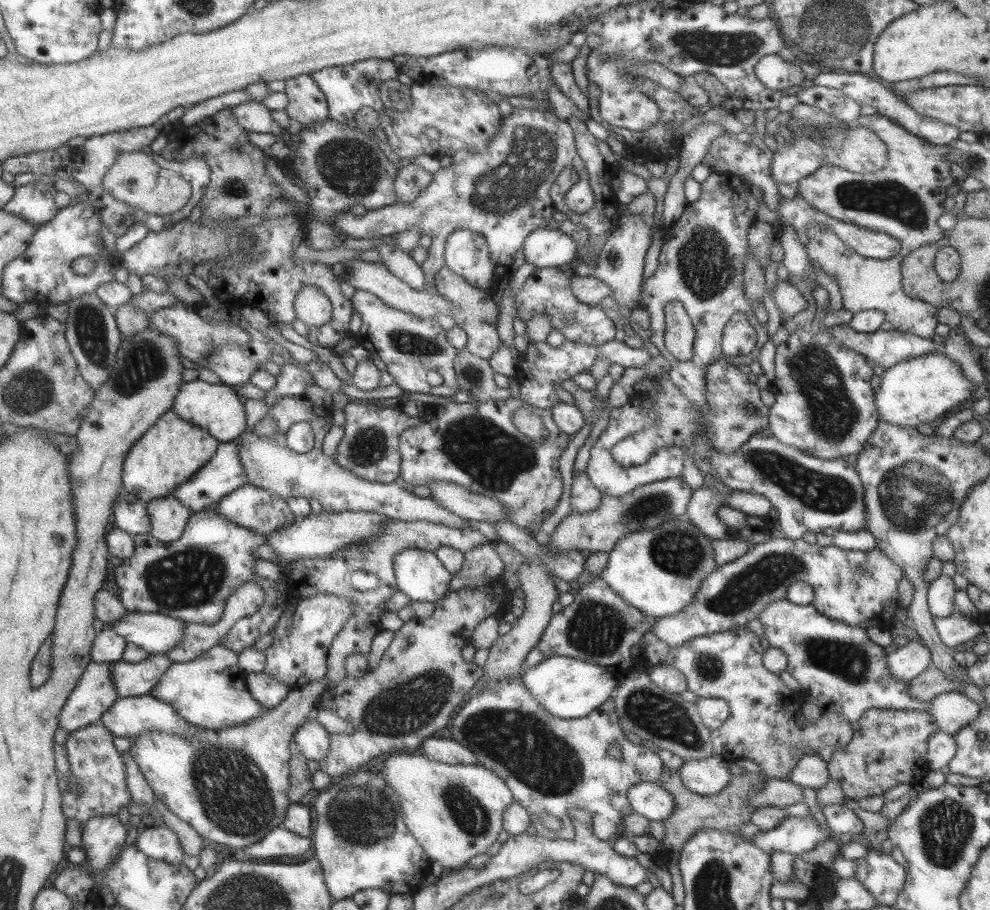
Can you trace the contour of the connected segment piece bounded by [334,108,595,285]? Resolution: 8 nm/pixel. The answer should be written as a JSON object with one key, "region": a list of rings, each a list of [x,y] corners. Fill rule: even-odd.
{"region":[[[513,108],[513,113],[508,114],[508,116],[502,116],[502,124],[500,124],[500,130],[496,132],[496,136],[492,136],[492,140],[488,142],[488,148],[486,150],[460,150],[453,156],[453,163],[448,167],[442,167],[435,175],[433,175],[433,181],[420,192],[420,196],[414,200],[414,202],[408,202],[408,204],[400,204],[398,202],[379,209],[367,209],[366,214],[363,216],[357,216],[353,213],[349,212],[338,212],[338,216],[336,216],[336,222],[334,225],[340,229],[340,232],[346,234],[346,236],[352,236],[354,238],[384,238],[388,240],[390,237],[396,234],[404,233],[408,228],[418,228],[420,233],[426,232],[428,236],[432,236],[434,239],[433,249],[431,250],[431,255],[424,261],[424,264],[421,266],[422,270],[424,270],[425,281],[427,284],[434,284],[436,278],[436,272],[440,272],[442,268],[445,266],[445,248],[446,241],[448,240],[448,235],[452,234],[452,232],[456,230],[468,229],[472,230],[472,232],[476,232],[476,234],[482,234],[484,238],[486,238],[486,242],[488,242],[488,250],[490,252],[490,258],[492,258],[495,263],[495,276],[497,279],[509,279],[513,276],[513,273],[525,263],[524,260],[524,251],[522,251],[522,246],[524,246],[524,240],[526,240],[526,236],[530,234],[530,232],[536,230],[537,228],[546,228],[548,226],[548,222],[552,220],[552,215],[555,212],[555,208],[552,204],[552,198],[550,197],[550,188],[552,188],[552,184],[554,184],[554,180],[558,178],[558,174],[566,168],[566,166],[573,166],[578,174],[580,174],[580,182],[578,182],[578,200],[574,200],[572,204],[576,204],[574,206],[574,210],[576,213],[583,214],[588,211],[588,209],[592,208],[595,203],[595,196],[591,186],[588,186],[588,176],[589,172],[586,172],[586,165],[584,159],[578,154],[576,145],[575,145],[575,136],[572,127],[570,126],[568,119],[554,120],[554,115],[552,115],[552,120],[542,120],[542,111],[538,109],[530,109],[530,108]]]}

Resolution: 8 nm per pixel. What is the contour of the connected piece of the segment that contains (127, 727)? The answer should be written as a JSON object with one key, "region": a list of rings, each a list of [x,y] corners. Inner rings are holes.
{"region":[[[144,694],[144,696],[126,696],[126,698],[118,697],[116,702],[100,716],[100,723],[110,729],[115,737],[126,737],[134,739],[142,732],[148,730],[160,730],[160,732],[168,732],[168,734],[184,734],[184,736],[194,736],[198,732],[198,726],[193,725],[180,717],[174,707],[158,698]]]}

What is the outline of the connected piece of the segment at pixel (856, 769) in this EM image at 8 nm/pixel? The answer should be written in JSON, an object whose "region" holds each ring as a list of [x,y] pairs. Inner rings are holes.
{"region":[[[870,708],[862,714],[860,717],[860,728],[858,730],[854,730],[854,734],[852,740],[848,742],[848,744],[838,747],[833,750],[833,757],[830,761],[828,761],[827,769],[829,772],[829,778],[834,779],[838,785],[840,785],[844,791],[844,795],[846,795],[848,800],[862,800],[867,797],[882,797],[887,791],[892,789],[894,786],[901,784],[910,784],[912,786],[918,786],[921,782],[925,781],[925,776],[931,771],[928,766],[928,738],[934,735],[934,732],[940,731],[940,727],[938,727],[938,723],[936,723],[936,719],[932,714],[926,712],[922,712],[920,710],[894,710],[894,709],[884,709],[884,708]]]}

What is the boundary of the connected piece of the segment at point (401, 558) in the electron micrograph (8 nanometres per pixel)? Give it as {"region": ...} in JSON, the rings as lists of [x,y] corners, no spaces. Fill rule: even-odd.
{"region":[[[422,548],[400,550],[394,558],[394,574],[399,591],[404,592],[412,600],[433,603],[447,596],[450,590],[450,580],[454,576],[444,568],[435,551],[422,550]]]}

